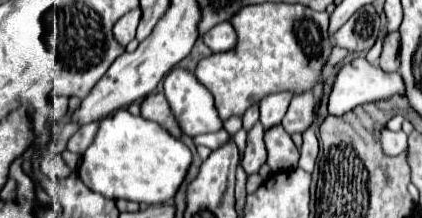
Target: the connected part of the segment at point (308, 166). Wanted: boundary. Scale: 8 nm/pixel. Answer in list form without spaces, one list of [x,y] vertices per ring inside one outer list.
[[[308,128],[304,132],[304,144],[300,148],[300,168],[306,172],[312,172],[316,166],[316,158],[318,158],[318,136],[314,128]]]

